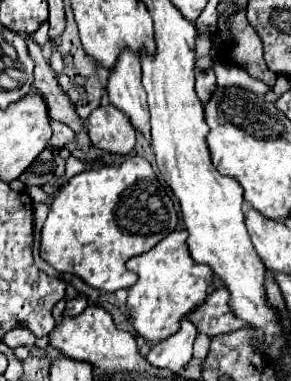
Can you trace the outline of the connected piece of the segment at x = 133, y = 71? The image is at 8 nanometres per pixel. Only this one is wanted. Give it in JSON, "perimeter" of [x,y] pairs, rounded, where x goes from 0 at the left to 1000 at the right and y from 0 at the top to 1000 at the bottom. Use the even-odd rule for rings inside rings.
{"perimeter":[[[454,134],[412,144],[399,176],[378,186],[364,239],[378,270],[412,286],[460,339],[474,339],[515,375],[515,291],[488,228],[488,171],[474,144],[454,144]]]}

